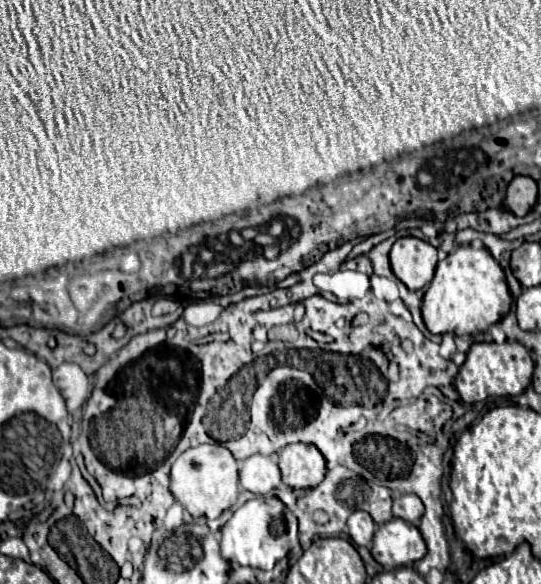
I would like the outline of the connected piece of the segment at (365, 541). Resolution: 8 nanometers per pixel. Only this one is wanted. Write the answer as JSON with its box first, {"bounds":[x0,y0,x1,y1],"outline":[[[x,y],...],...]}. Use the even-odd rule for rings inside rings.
{"bounds":[348,511,376,547],"outline":[[[354,511],[348,517],[348,533],[356,545],[370,547],[374,531],[376,531],[376,523],[366,511]]]}

